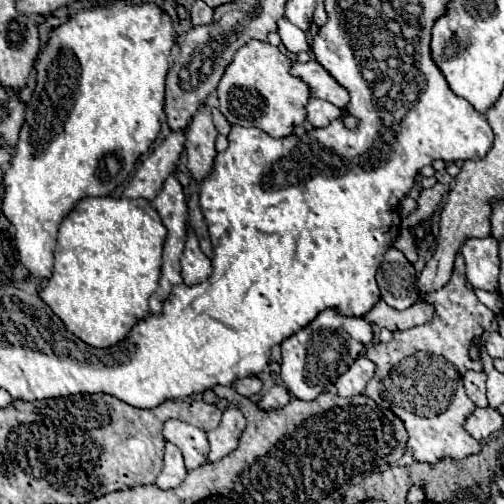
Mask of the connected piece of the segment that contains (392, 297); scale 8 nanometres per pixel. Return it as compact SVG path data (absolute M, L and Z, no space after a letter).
M390 248L376 272L382 298L396 310L406 310L416 298L416 272L404 254Z

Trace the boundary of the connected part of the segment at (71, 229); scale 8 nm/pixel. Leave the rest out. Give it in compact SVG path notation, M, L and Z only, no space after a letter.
M84 198L60 224L58 244L54 250L54 270L38 288L38 296L64 322L66 330L92 348L110 348L126 338L130 328L148 314L148 298L158 286L162 244L166 228L148 200L120 198Z

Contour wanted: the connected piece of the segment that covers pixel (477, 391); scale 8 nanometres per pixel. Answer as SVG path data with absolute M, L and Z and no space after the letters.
M466 372L464 374L464 388L468 398L476 404L476 406L488 406L486 402L486 374L484 372Z

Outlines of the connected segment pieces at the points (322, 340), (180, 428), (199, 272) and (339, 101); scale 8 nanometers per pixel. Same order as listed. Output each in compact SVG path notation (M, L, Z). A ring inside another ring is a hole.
M336 310L320 312L306 328L282 342L282 364L280 378L288 388L292 398L310 402L318 394L332 388L332 384L342 376L348 366L358 358L358 354L372 340L372 328L364 318L348 318Z
M168 420L164 424L164 438L180 448L188 470L194 470L206 462L208 440L204 430L182 420Z
M190 230L188 232L188 240L184 246L184 254L180 260L180 274L184 278L184 284L198 284L202 280L206 280L212 272L212 264L210 260L204 256L204 252L198 246L198 238L196 234Z
M310 60L306 64L294 62L290 66L290 74L304 80L308 84L312 96L322 98L326 102L332 102L338 108L346 108L348 92L316 60Z

